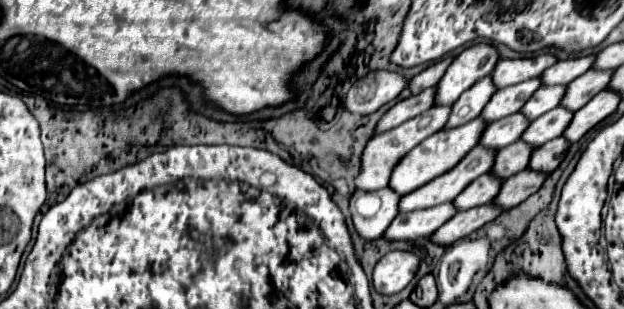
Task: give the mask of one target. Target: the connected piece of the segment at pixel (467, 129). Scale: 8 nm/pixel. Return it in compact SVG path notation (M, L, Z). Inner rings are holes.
M476 117L460 127L452 127L452 129L442 129L438 133L434 133L432 137L424 139L420 145L416 145L392 171L392 179L390 179L390 187L394 187L394 191L398 191L400 195L406 195L406 193L412 193L414 189L426 185L428 181L440 177L442 173L450 171L452 167L456 167L460 163L460 159L470 151L474 149L474 145L478 145L482 133L484 133L484 127L488 123L482 119L482 117Z

